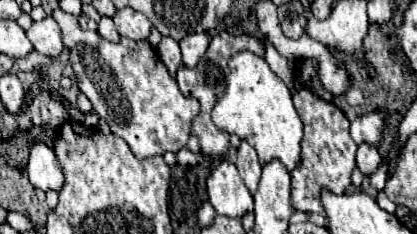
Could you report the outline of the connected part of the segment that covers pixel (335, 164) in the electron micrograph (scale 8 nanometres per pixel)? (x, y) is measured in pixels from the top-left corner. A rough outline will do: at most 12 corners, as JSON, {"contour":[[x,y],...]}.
{"contour":[[299,90],[305,126],[291,204],[325,216],[321,190],[343,194],[357,144],[335,104]]}

